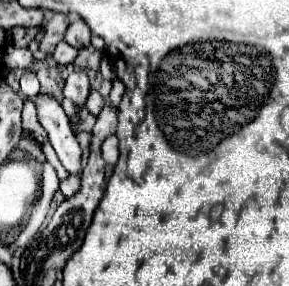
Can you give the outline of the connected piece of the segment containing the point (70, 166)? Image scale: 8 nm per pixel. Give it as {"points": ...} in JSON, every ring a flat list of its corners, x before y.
{"points":[[36,95,32,97,32,101,38,105,38,121,46,129,60,163,64,165,68,175,78,177,82,171,80,145,78,145,78,139,70,127,70,119,64,113,62,105,56,99,44,97,44,95]]}

